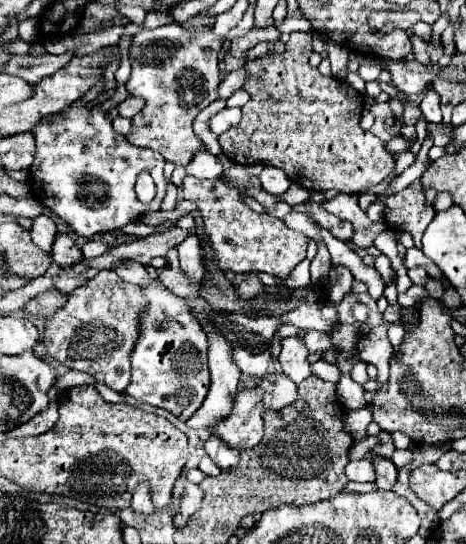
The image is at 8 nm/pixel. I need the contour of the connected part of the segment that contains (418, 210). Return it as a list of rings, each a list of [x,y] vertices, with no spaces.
[[[406,187],[400,193],[386,195],[384,203],[384,223],[392,231],[408,231],[414,237],[414,245],[420,247],[420,239],[436,215],[434,205],[426,203],[424,191]]]

